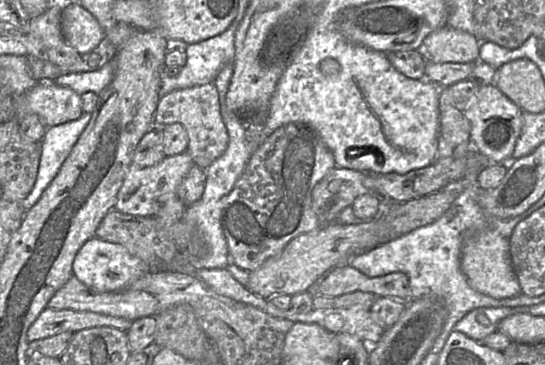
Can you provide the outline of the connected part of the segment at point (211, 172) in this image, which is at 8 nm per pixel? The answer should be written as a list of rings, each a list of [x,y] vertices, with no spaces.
[[[229,63],[224,66],[213,82],[218,91],[220,111],[229,136],[228,146],[225,152],[206,169],[206,184],[204,192],[201,198],[188,207],[186,211],[188,213],[188,219],[195,221],[196,224],[204,231],[209,245],[209,253],[204,258],[198,258],[192,255],[182,256],[181,253],[179,253],[178,256],[168,264],[168,270],[188,275],[195,275],[196,270],[201,268],[227,268],[240,284],[246,286],[249,280],[249,272],[240,268],[235,263],[230,263],[228,266],[230,255],[221,225],[221,214],[225,199],[242,175],[250,157],[255,151],[255,143],[251,143],[251,136],[245,133],[245,123],[226,105],[226,95],[229,89],[232,73],[233,64]]]

